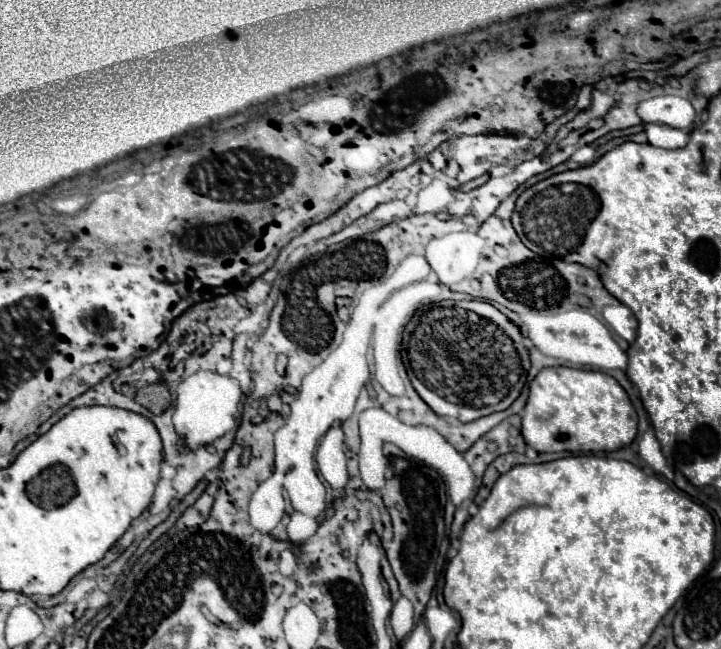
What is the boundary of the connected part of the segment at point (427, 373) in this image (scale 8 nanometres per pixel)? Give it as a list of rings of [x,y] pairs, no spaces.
[[[470,299],[470,301],[440,301],[420,307],[410,323],[404,329],[402,337],[402,361],[412,381],[412,387],[422,397],[422,401],[440,417],[452,417],[462,423],[480,419],[494,411],[508,409],[520,395],[528,363],[524,365],[518,343],[522,341],[520,327],[512,323],[502,311],[498,311],[488,301]]]

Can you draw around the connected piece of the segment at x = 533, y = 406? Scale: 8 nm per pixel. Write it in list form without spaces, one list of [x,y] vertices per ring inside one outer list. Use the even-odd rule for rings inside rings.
[[[546,367],[530,385],[528,403],[522,413],[524,441],[538,453],[570,451],[570,453],[602,453],[630,445],[638,433],[638,415],[618,381],[602,371],[586,371],[572,367]]]

